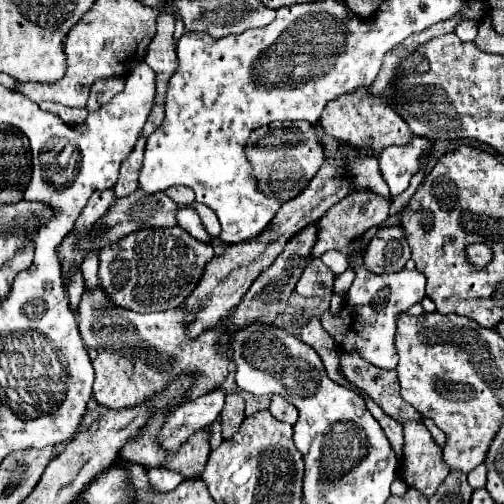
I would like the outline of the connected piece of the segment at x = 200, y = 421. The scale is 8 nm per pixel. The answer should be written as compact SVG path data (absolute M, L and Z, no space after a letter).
M212 390L196 400L182 402L176 410L172 410L164 426L156 436L156 444L160 444L168 454L176 454L180 446L198 430L210 426L224 406L224 392Z

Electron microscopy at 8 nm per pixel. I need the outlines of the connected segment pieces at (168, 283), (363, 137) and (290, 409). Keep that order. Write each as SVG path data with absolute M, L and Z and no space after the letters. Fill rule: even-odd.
M180 226L168 228L168 236L166 228L144 228L100 250L98 278L116 306L136 312L160 312L178 308L186 300L212 256L210 244L194 240Z
M356 90L354 94L344 94L340 98L332 100L324 108L320 124L316 122L314 128L318 132L318 138L326 146L326 156L336 156L338 148L344 142L354 144L354 146L364 146L364 148L368 148L372 152L380 152L390 144L406 144L412 138L412 132L410 132L408 124L404 124L404 120L390 108L386 96L370 96L368 90ZM332 136L336 136L338 140L332 138Z
M272 396L270 414L272 414L276 420L288 422L288 424L296 424L296 420L298 420L298 410L296 410L288 400L284 400L282 396Z

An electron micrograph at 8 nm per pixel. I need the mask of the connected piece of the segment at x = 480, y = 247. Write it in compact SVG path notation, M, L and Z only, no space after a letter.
M472 244L468 248L468 260L472 260L474 266L482 268L492 260L492 250L486 244Z

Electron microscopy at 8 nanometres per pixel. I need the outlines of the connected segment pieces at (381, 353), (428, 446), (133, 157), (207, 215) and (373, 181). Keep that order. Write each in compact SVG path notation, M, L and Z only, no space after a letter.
M364 252L348 254L348 262L350 268L356 272L356 278L348 290L346 306L342 308L338 318L334 318L332 314L324 314L320 322L342 350L356 348L374 366L394 370L398 364L394 348L394 318L426 296L426 278L418 270L400 270L396 274L384 276L368 272L364 268Z
M420 422L404 424L404 460L402 478L408 486L420 490L424 496L432 496L450 468L442 460L442 448L438 448Z
M138 138L132 154L128 156L128 160L122 162L118 182L116 182L114 188L112 188L112 190L114 190L114 202L118 202L120 198L128 196L132 190L138 188L138 172L140 172L140 168L142 168L144 144L146 144L146 138Z
M192 202L190 206L192 206L192 210L196 210L196 212L198 212L198 216L200 216L202 224L204 224L206 232L208 232L212 238L214 238L214 236L218 236L218 234L220 234L220 224L218 224L216 214L214 214L208 206L204 206L204 204L200 204L200 202Z
M352 154L352 162L346 168L348 174L354 178L356 190L368 188L380 196L388 194L388 184L384 182L384 178L378 172L378 162L374 156L358 156Z

